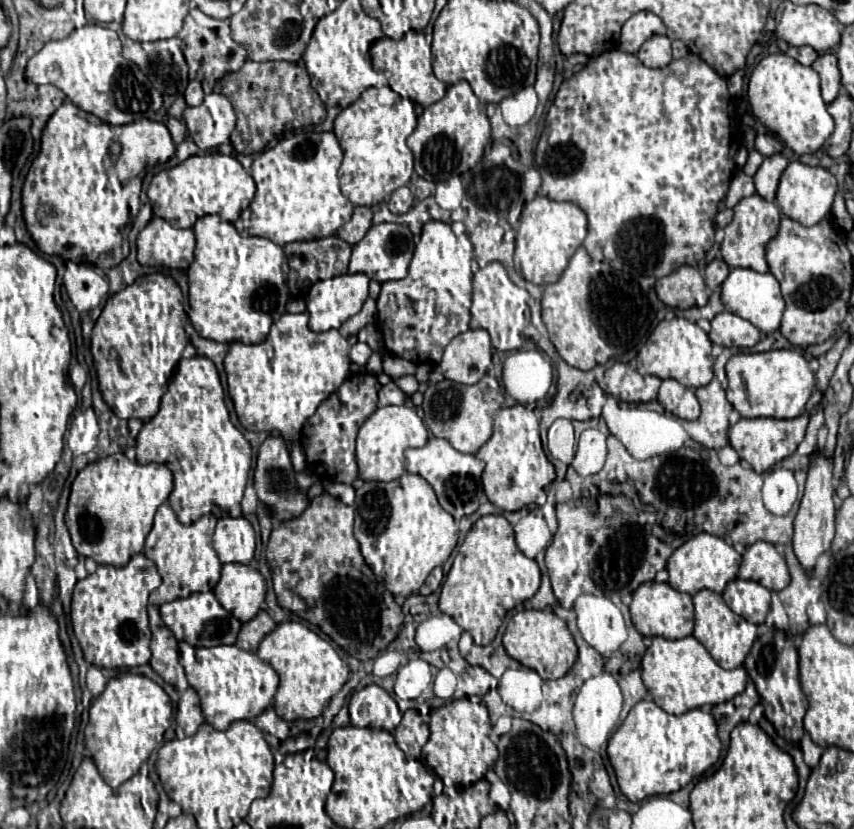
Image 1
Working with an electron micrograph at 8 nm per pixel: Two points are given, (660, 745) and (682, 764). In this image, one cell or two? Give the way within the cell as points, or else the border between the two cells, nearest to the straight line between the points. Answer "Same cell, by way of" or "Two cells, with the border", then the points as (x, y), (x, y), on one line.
Same cell, by way of (680, 757)

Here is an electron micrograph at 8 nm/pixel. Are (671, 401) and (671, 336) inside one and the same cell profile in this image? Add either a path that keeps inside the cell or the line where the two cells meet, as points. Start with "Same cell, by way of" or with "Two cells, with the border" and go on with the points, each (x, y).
Two cells, with the border (662, 381), (667, 378), (673, 378), (673, 380), (677, 380), (677, 382), (687, 386), (687, 388), (696, 389)

